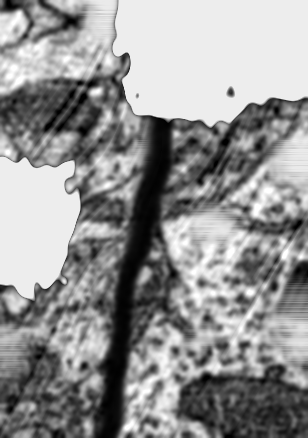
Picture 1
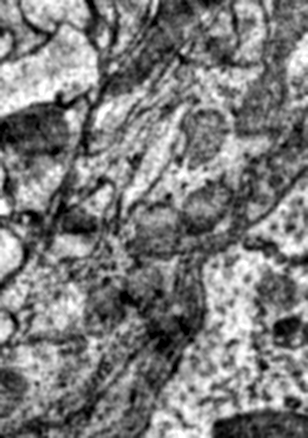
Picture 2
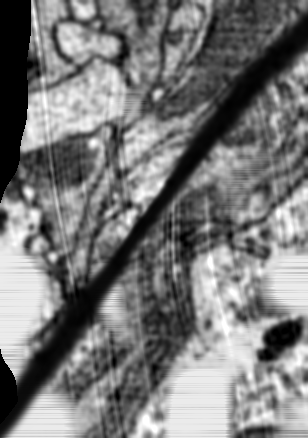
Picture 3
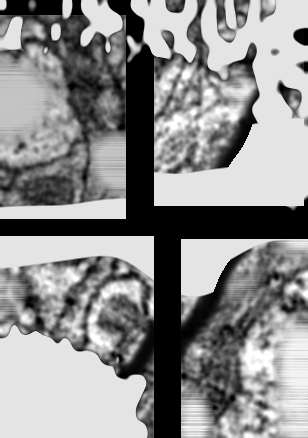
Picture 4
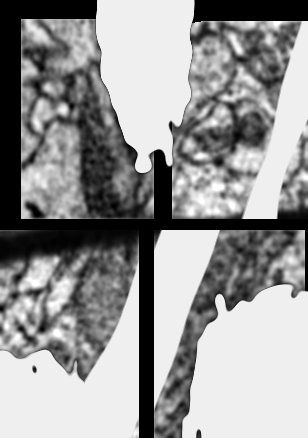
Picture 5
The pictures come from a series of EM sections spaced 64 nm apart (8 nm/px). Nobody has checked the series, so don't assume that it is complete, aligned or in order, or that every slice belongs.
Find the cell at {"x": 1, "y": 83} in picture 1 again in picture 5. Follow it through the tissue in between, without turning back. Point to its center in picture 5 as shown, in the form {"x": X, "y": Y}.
{"x": 51, "y": 197}

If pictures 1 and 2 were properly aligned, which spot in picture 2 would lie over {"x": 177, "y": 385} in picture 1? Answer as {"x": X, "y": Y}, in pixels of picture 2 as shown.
{"x": 204, "y": 418}

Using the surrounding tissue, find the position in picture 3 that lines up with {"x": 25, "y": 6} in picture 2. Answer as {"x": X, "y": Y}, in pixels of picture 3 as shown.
{"x": 61, "y": 37}

